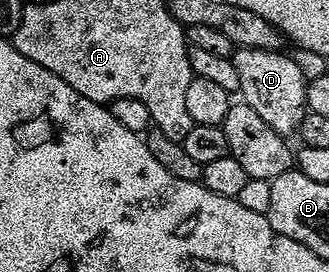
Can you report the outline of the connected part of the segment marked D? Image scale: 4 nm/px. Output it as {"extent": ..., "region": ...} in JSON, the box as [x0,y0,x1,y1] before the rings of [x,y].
{"extent":[230,48,308,135],"region":[[[236,48],[230,59],[233,67],[237,67],[239,93],[246,105],[253,107],[253,111],[273,127],[273,131],[291,135],[296,132],[307,109],[308,78],[303,77],[302,67],[285,54],[283,51],[274,53],[264,49]]]}

